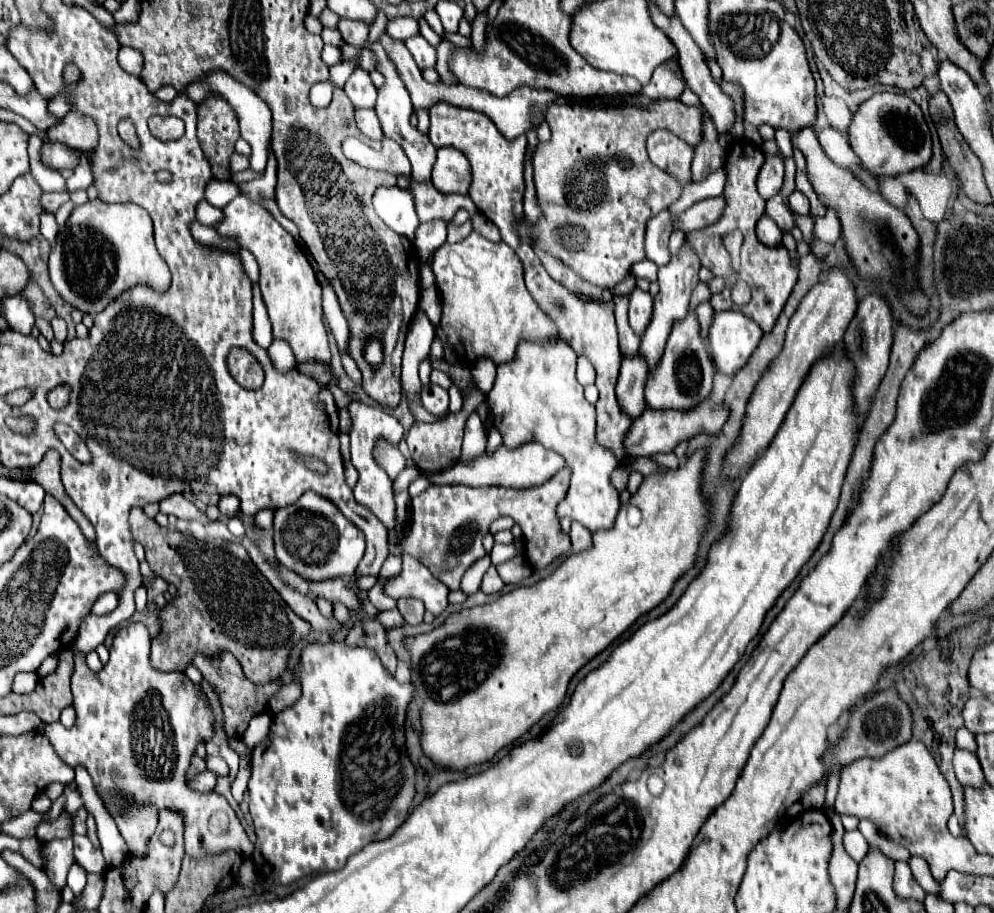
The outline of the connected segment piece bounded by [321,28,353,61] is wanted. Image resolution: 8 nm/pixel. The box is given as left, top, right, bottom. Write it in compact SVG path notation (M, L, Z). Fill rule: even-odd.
M324 28L321 32L321 37L324 44L340 46L343 51L343 61L349 61L351 59L345 59L345 47L353 47L344 43L340 32L337 29ZM343 44L343 45L342 45Z

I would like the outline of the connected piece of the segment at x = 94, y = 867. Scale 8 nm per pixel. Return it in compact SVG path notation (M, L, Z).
M73 835L73 841L75 841L75 861L85 869L85 871L97 871L97 873L103 873L105 869L105 863L103 863L103 857L99 851L93 849L91 841L83 835Z

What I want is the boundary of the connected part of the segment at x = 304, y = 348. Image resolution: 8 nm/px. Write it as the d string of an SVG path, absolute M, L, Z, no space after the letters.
M233 199L225 209L225 219L215 225L221 235L231 235L241 247L249 249L261 267L261 293L273 325L273 337L285 339L297 361L329 363L329 337L323 325L321 285L317 275L291 233L287 233L263 207L259 211L247 199Z

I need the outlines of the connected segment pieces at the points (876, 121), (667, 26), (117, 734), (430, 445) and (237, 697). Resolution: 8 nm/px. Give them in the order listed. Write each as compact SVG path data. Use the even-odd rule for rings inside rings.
M875 93L859 105L849 127L849 143L861 163L875 175L895 177L925 167L931 159L931 133L919 105L897 93Z
M649 5L649 11L651 11L651 19L653 23L673 41L673 45L679 49L679 63L681 63L681 69L683 69L683 75L685 75L685 81L687 81L687 87L693 89L699 99L701 99L701 105L705 107L705 111L709 113L709 117L713 119L715 127L719 133L729 133L733 129L733 101L723 95L721 87L715 83L711 71L709 71L709 65L705 61L705 55L701 53L701 49L693 43L689 31L685 31L685 27L681 25L681 21L677 17L665 17L663 13L659 13L653 5Z
M129 623L119 629L113 637L111 657L107 665L99 673L91 673L85 665L83 655L75 657L75 673L71 681L73 689L73 707L77 713L75 725L71 729L61 723L43 725L43 735L51 741L57 755L67 765L83 765L97 789L97 795L109 809L113 801L123 805L155 805L157 811L169 807L171 811L181 811L185 815L185 853L189 857L211 857L219 855L227 849L241 853L243 857L253 855L253 843L249 841L243 825L239 823L235 811L227 803L227 799L215 791L199 793L189 787L187 769L191 757L199 743L213 739L213 711L201 689L201 685L193 685L193 681L185 673L161 673L149 667L151 638L143 623Z
M473 391L471 395L465 397L465 405L459 413L447 413L445 417L433 421L433 423L413 423L413 427L407 433L407 445L411 451L411 457L415 461L415 465L423 471L439 471L445 469L449 465L453 465L459 455L461 455L461 443L463 443L463 429L465 429L465 421L471 415L473 407L477 407L481 403L481 391Z
M219 651L215 655L209 655L209 659L205 659L201 653L197 653L193 663L203 673L203 677L207 681L211 681L213 687L219 691L223 713L225 713L225 731L227 731L229 737L241 737L245 727L249 725L249 719L263 713L267 709L267 701L283 685L281 679L277 679L273 683L267 683L267 685L251 683L249 679L245 679L245 673L241 671L241 663L237 663L237 659L233 659L233 655L229 655L229 651Z

